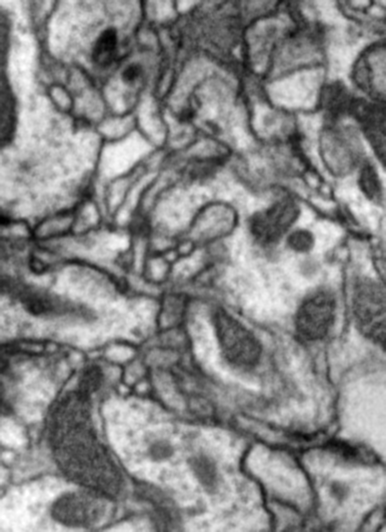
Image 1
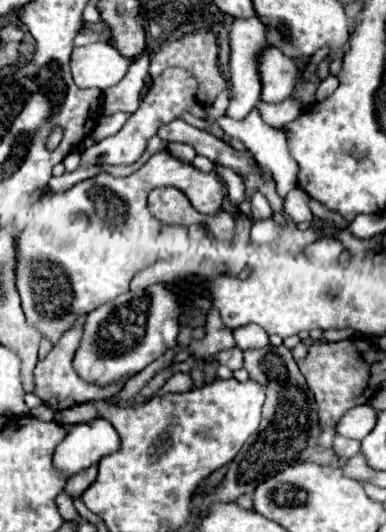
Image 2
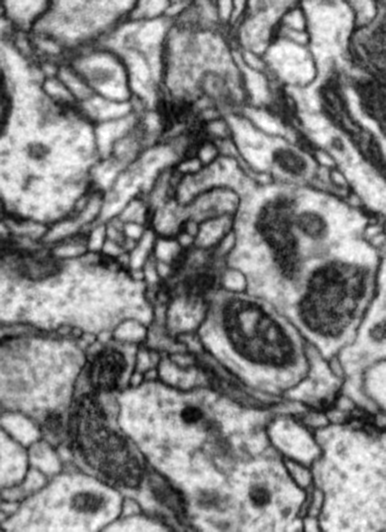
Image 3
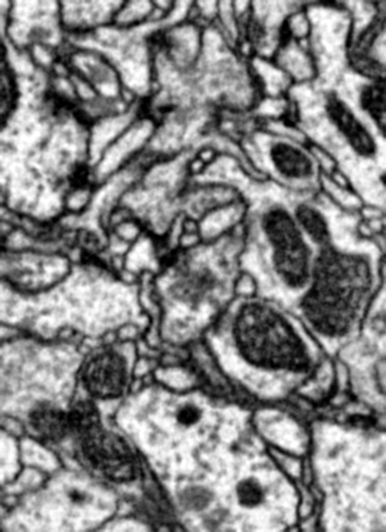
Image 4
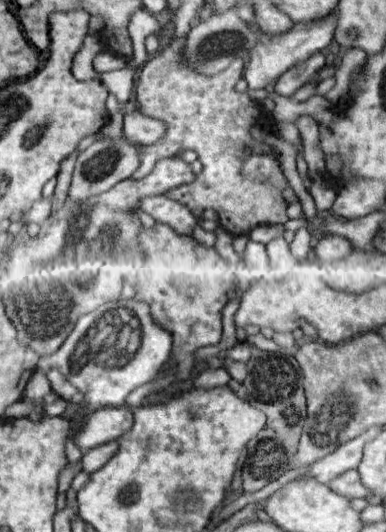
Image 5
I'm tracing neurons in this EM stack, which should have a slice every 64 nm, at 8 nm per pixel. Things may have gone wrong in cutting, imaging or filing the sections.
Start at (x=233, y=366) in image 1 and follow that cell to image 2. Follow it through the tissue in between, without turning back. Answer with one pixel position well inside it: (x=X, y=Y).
(x=119, y=339)

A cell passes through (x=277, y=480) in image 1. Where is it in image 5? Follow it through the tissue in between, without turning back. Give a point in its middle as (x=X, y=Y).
(x=104, y=425)

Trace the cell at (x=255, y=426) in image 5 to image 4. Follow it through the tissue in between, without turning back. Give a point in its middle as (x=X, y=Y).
(x=202, y=444)

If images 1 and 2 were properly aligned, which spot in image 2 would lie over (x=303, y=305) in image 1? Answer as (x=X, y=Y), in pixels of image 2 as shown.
(x=66, y=280)

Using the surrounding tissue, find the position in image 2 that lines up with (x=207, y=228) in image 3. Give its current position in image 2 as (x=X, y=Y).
(x=180, y=231)

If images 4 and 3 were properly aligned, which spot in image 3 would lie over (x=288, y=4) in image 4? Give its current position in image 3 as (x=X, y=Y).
(x=282, y=3)

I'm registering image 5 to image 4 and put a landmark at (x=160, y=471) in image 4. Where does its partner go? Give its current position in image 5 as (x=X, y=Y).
(x=218, y=471)

